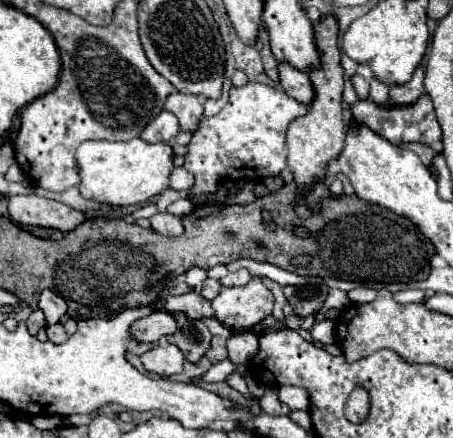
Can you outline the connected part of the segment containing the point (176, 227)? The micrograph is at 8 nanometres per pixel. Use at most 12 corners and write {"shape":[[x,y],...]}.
{"shape":[[156,213],[152,229],[162,235],[182,235],[182,219]]}

